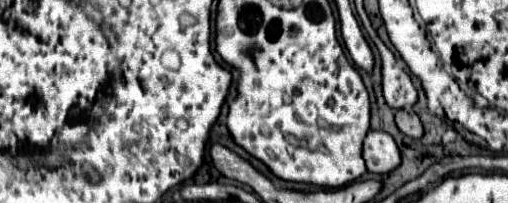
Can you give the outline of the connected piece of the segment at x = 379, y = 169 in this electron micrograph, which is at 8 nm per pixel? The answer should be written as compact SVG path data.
M368 131L362 147L362 159L370 173L388 173L400 165L400 151L386 131Z

